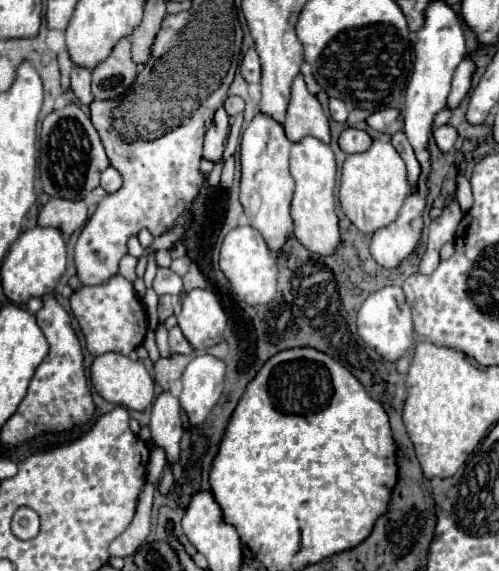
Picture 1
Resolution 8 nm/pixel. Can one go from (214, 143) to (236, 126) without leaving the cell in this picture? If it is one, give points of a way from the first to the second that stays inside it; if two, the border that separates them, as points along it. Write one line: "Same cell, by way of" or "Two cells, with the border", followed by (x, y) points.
Two cells, with the border (223, 160), (223, 152), (230, 132), (231, 117)

